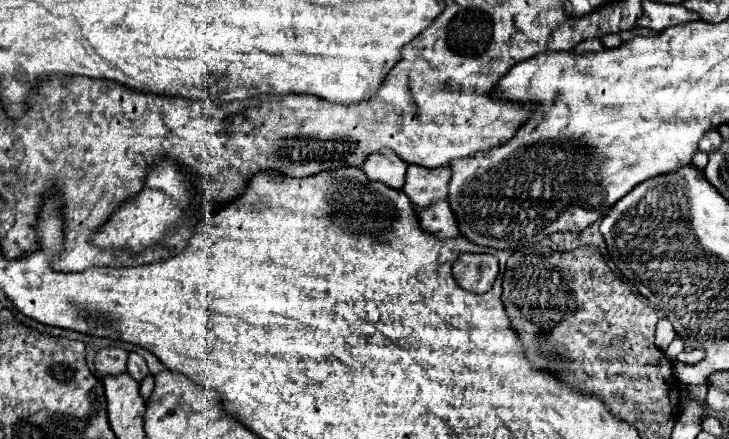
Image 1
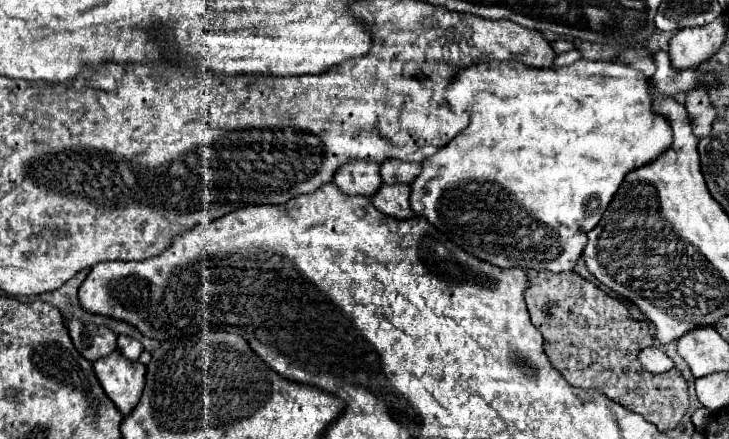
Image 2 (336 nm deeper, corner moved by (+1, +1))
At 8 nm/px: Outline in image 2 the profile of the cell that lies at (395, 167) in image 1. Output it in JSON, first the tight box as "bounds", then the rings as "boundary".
{"bounds":[334,161,382,197],"boundary":[[[352,161],[338,169],[334,183],[348,195],[366,195],[374,197],[382,187],[380,165],[366,161]]]}

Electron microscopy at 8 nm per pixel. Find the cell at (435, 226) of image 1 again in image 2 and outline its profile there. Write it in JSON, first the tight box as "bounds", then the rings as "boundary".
{"bounds":[372,185,416,219],"boundary":[[[386,185],[380,187],[380,191],[372,197],[374,207],[382,211],[384,215],[396,217],[396,219],[414,219],[416,213],[410,207],[410,185]]]}

